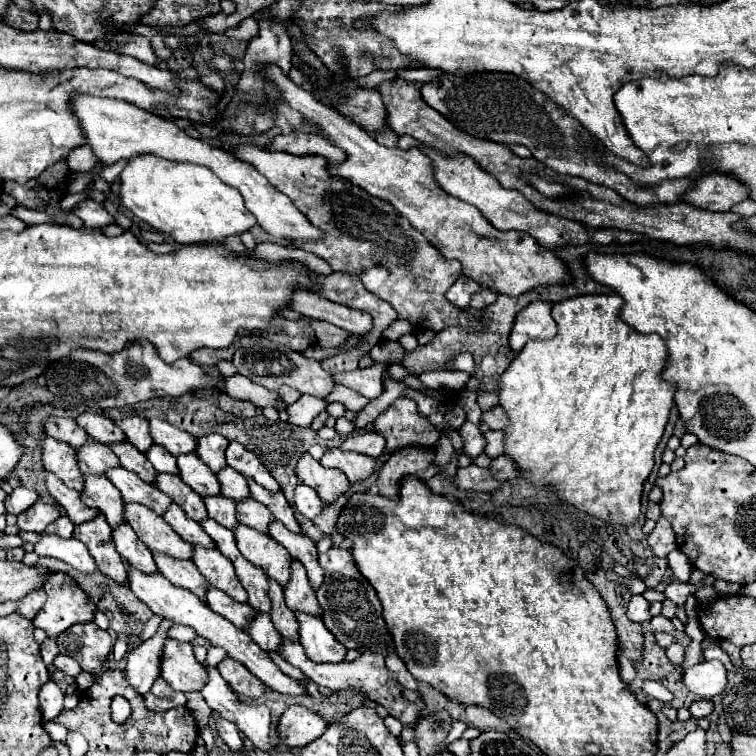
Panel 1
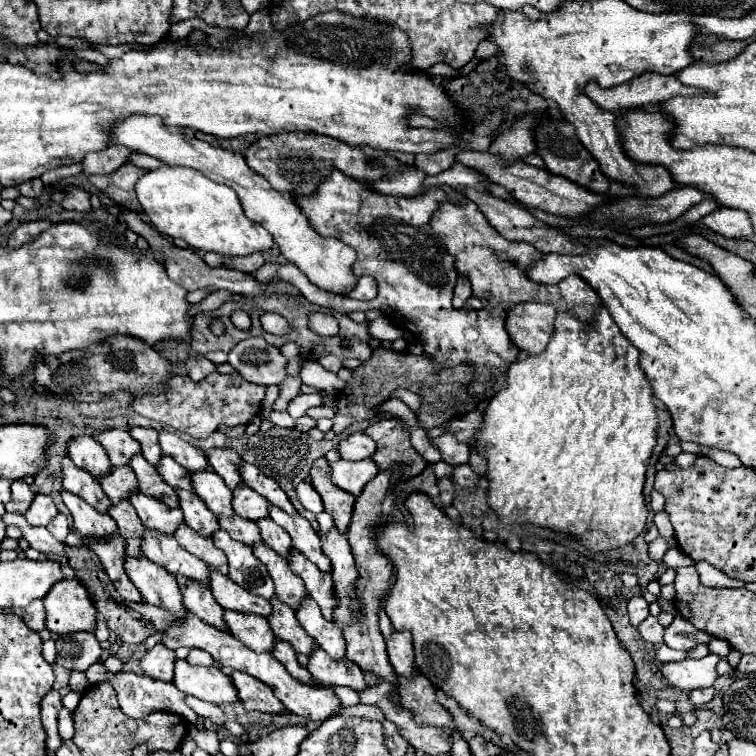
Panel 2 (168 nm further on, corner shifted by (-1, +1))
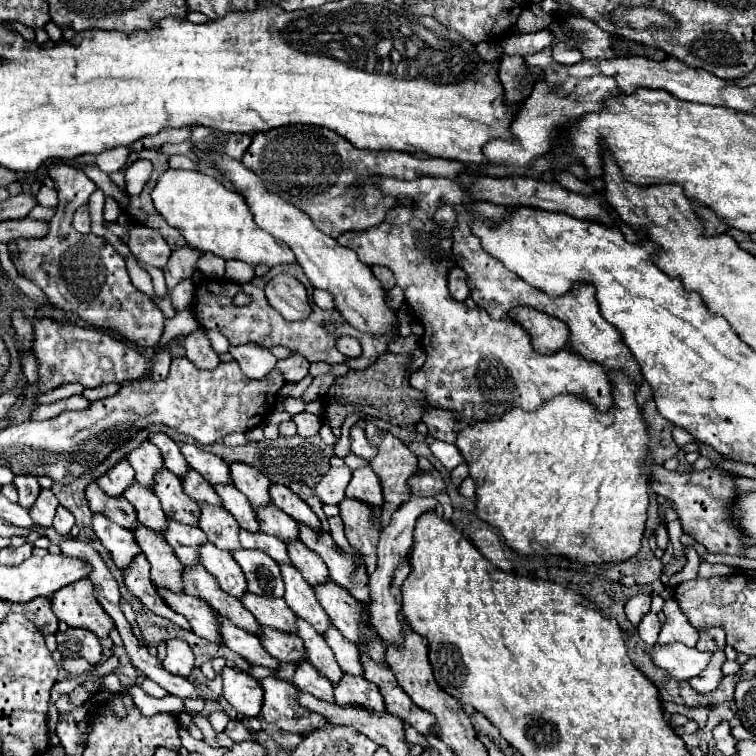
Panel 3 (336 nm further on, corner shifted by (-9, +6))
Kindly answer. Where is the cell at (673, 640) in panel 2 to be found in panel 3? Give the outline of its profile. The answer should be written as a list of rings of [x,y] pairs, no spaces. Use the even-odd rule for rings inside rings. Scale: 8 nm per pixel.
[[[714,626],[714,628],[700,628],[698,634],[700,634],[700,640],[698,640],[698,644],[696,644],[698,650],[714,652],[714,650],[726,646],[724,630],[722,630],[722,628],[716,628],[716,626]]]

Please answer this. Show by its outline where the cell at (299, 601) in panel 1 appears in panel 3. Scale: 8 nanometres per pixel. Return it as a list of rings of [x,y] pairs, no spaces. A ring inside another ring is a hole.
[[[332,624],[324,632],[324,640],[328,640],[328,646],[336,654],[336,660],[344,672],[356,674],[356,676],[362,674],[362,664],[358,660],[358,648],[354,642],[348,642],[348,638],[344,638]]]

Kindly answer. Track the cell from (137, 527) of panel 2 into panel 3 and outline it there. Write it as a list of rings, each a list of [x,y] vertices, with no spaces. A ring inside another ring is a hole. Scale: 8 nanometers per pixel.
[[[136,522],[132,534],[134,534],[140,550],[144,552],[144,556],[150,562],[152,580],[156,584],[170,588],[172,592],[182,592],[182,580],[180,580],[182,564],[176,558],[176,554],[172,552],[172,548],[164,542],[164,538],[156,530],[152,530],[140,522]]]

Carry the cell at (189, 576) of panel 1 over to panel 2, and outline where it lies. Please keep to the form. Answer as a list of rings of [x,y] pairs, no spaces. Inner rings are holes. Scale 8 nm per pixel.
[[[178,579],[178,583],[184,595],[184,605],[190,613],[194,613],[198,619],[202,619],[204,623],[220,631],[228,631],[228,625],[224,621],[224,609],[216,603],[208,587],[200,587],[198,583],[192,583],[190,579]]]

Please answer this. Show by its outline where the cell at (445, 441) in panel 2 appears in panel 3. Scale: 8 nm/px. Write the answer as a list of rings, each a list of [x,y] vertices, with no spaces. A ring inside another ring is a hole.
[[[432,440],[430,450],[432,450],[432,454],[434,454],[434,456],[436,456],[436,458],[438,458],[438,460],[448,468],[448,470],[452,470],[452,468],[456,468],[458,464],[464,462],[460,450],[456,450],[454,444],[440,442],[440,440]]]

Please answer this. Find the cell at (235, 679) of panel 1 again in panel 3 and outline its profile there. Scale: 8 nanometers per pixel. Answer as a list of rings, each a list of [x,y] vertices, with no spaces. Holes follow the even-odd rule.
[[[262,678],[258,680],[262,690],[264,690],[264,704],[262,704],[262,718],[266,722],[272,722],[276,726],[280,726],[282,730],[290,730],[290,732],[302,732],[302,734],[310,734],[312,730],[324,728],[326,720],[322,718],[320,724],[320,714],[304,710],[294,694],[296,688],[290,682],[278,680],[278,678]]]

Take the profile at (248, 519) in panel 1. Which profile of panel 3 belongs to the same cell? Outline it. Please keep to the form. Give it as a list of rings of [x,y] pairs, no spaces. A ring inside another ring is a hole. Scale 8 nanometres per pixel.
[[[296,538],[296,542],[288,542],[286,546],[288,546],[290,562],[302,572],[302,576],[312,586],[318,582],[324,582],[328,578],[328,568],[324,566],[324,560],[314,550],[304,546],[304,542],[300,542],[300,538]]]

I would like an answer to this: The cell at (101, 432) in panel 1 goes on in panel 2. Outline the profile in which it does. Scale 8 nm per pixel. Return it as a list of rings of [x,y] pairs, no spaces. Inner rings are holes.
[[[110,429],[110,431],[104,431],[104,433],[96,433],[94,439],[106,449],[106,453],[112,459],[114,467],[126,467],[126,465],[130,465],[128,461],[136,453],[140,453],[140,443],[134,441],[128,431]]]

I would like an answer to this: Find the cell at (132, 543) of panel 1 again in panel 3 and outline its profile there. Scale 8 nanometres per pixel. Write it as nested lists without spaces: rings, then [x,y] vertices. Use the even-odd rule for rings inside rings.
[[[156,586],[158,588],[158,594],[164,598],[164,602],[178,614],[182,614],[192,630],[206,638],[206,640],[212,640],[212,642],[218,642],[220,640],[220,632],[218,632],[218,624],[216,620],[212,618],[212,608],[202,600],[202,598],[192,598],[190,594],[184,594],[184,592],[170,592],[168,588],[164,586]]]

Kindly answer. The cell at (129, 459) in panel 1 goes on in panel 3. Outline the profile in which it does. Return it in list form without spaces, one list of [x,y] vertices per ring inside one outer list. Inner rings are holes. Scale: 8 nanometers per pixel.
[[[162,468],[154,474],[154,494],[160,498],[160,504],[166,516],[182,524],[198,526],[200,504],[192,502],[192,498],[184,494],[180,478],[172,474],[168,468]]]

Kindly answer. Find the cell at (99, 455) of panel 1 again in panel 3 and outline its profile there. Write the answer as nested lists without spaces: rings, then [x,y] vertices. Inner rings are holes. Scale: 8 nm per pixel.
[[[132,482],[128,490],[124,490],[124,498],[134,506],[138,520],[150,526],[152,530],[162,532],[166,526],[166,516],[160,508],[160,500],[154,496],[154,490],[148,486],[140,486],[140,482]]]

